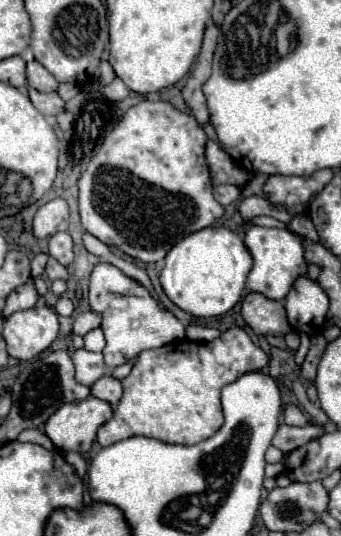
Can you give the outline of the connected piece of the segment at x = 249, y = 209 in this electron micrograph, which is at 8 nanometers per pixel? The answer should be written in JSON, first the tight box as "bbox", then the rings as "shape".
{"bbox":[239,196,291,224],"shape":[[[249,196],[249,198],[241,200],[239,214],[243,216],[245,222],[249,222],[251,218],[257,218],[257,216],[271,216],[275,220],[281,220],[283,224],[289,224],[289,220],[291,220],[291,214],[283,206],[271,204],[269,200],[265,200],[261,196]]]}

